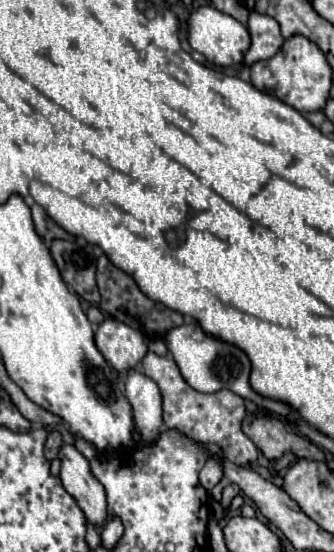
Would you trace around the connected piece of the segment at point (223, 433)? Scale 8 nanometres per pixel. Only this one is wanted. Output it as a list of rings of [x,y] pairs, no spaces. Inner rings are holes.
[[[148,352],[142,360],[142,372],[152,378],[164,398],[164,424],[168,428],[180,430],[186,436],[204,442],[204,444],[216,444],[222,448],[224,456],[238,464],[238,466],[250,466],[256,462],[258,456],[258,448],[256,444],[242,432],[242,418],[246,414],[244,408],[244,400],[230,392],[230,390],[220,390],[214,394],[202,394],[196,392],[194,388],[190,388],[184,378],[180,376],[180,370],[176,366],[176,362],[172,358],[166,356],[158,356],[154,352]]]

